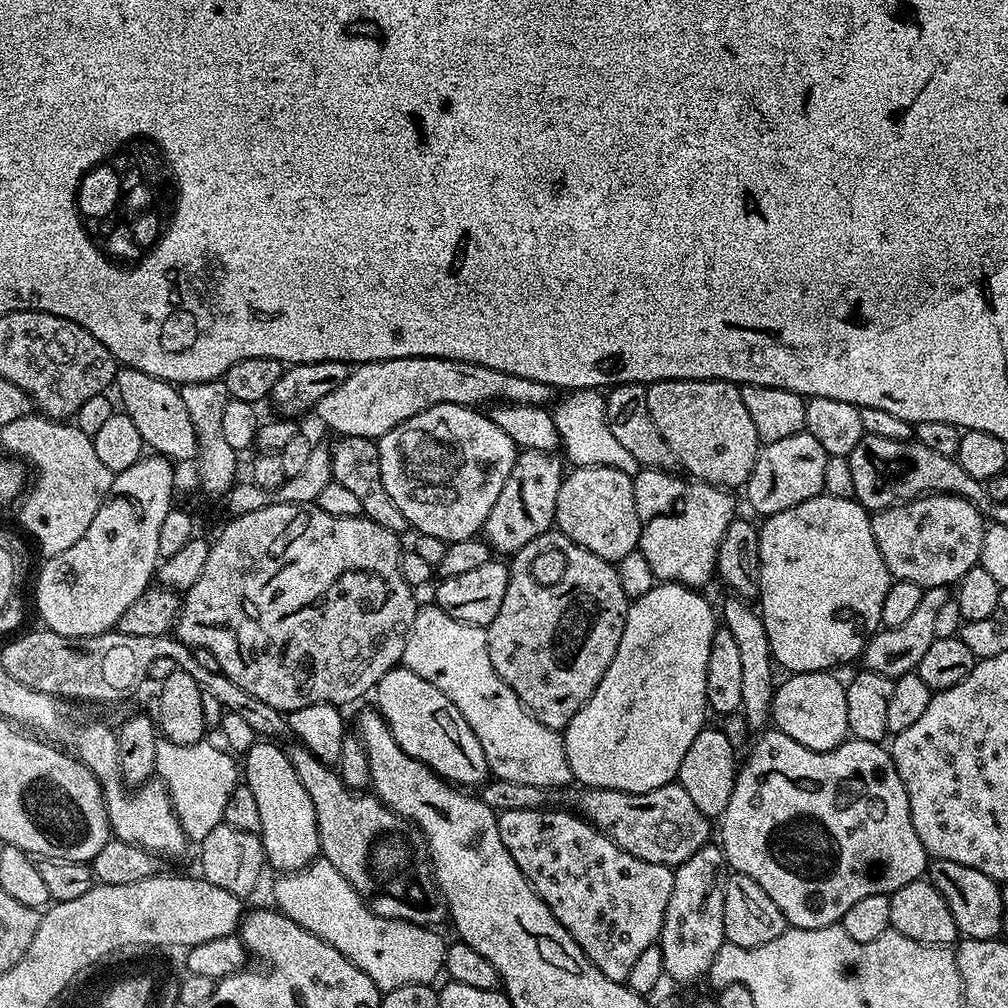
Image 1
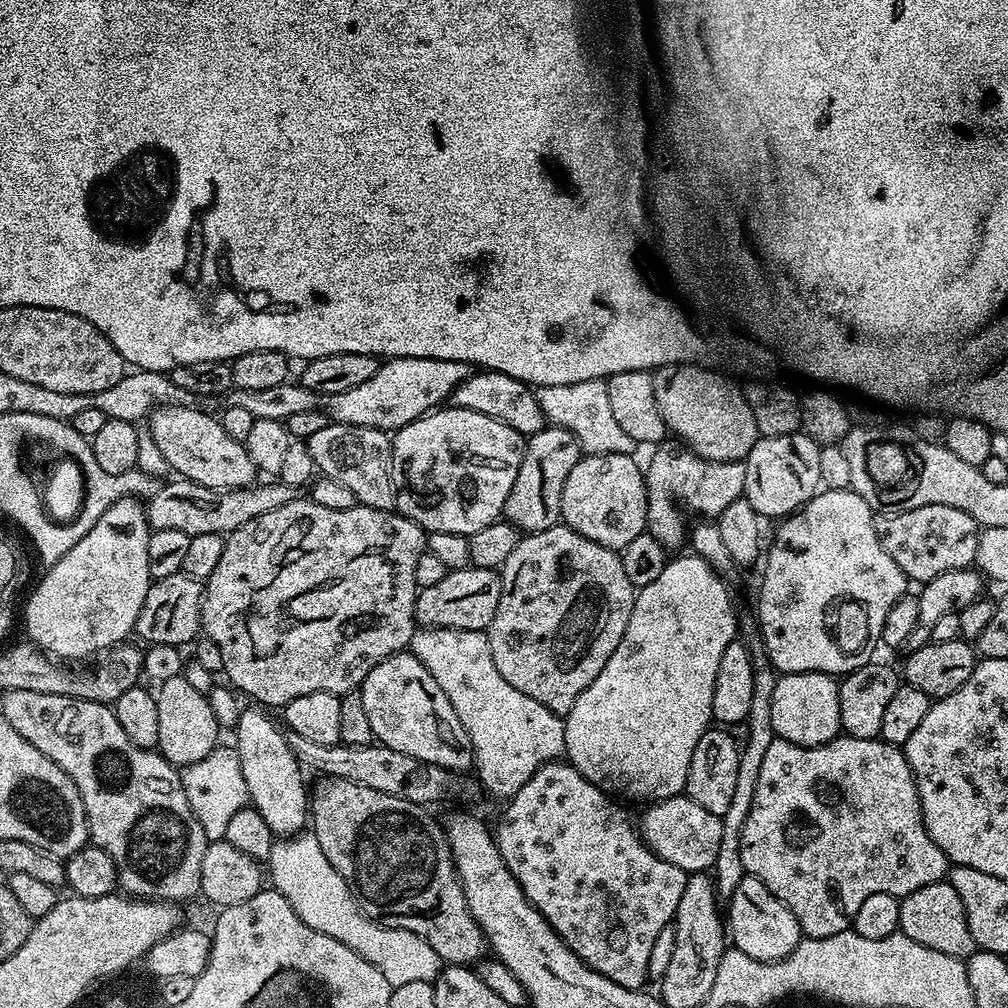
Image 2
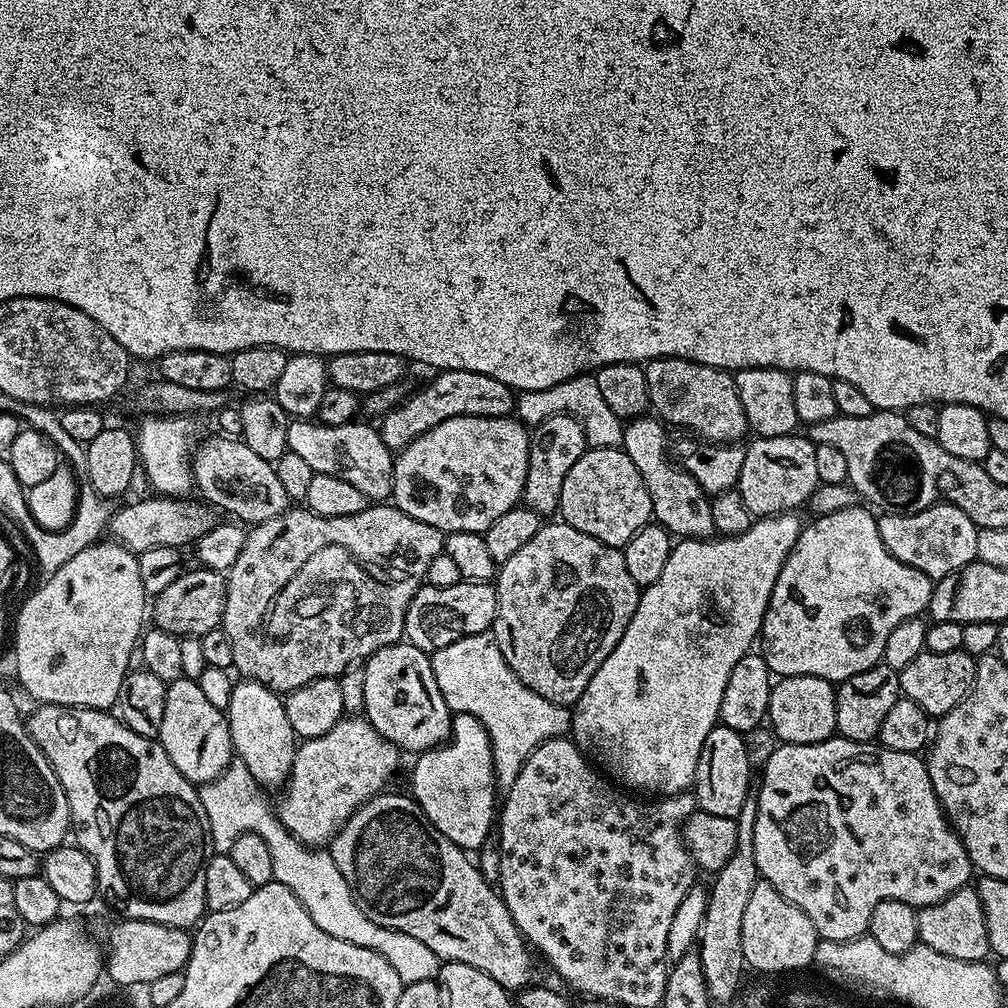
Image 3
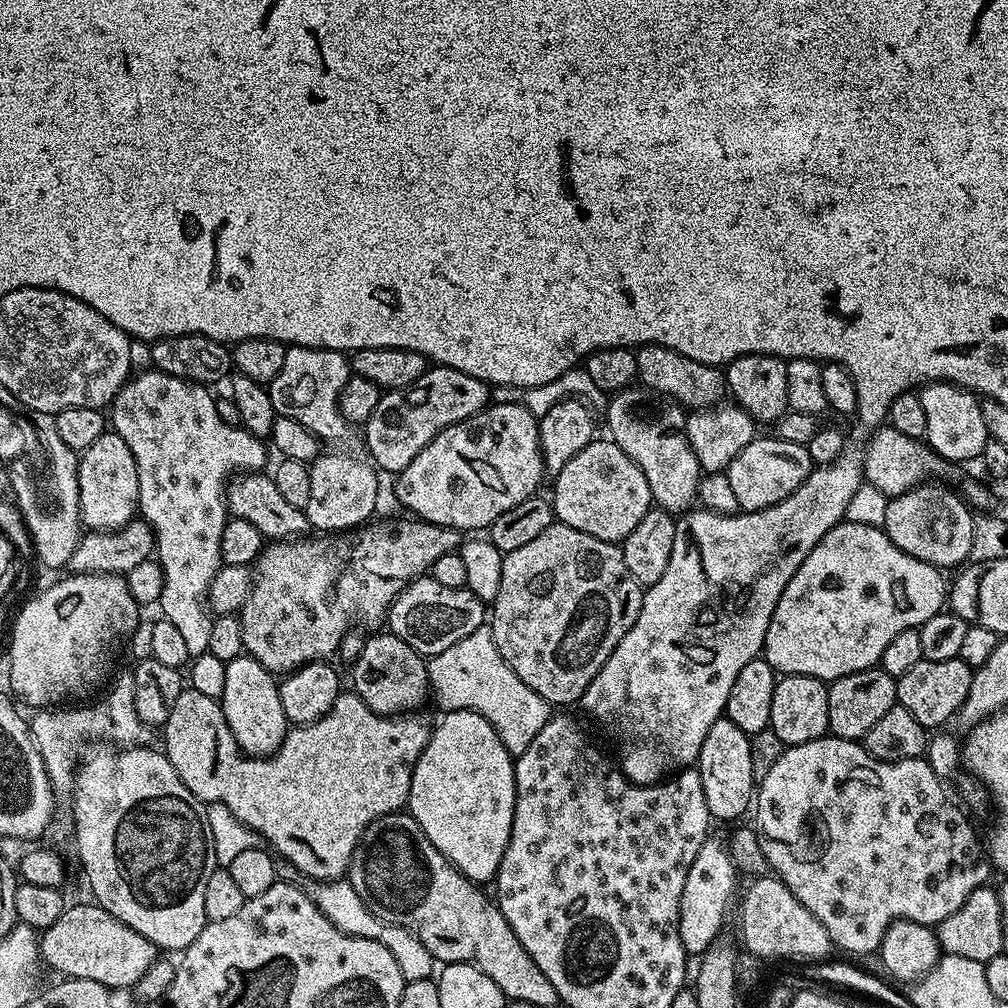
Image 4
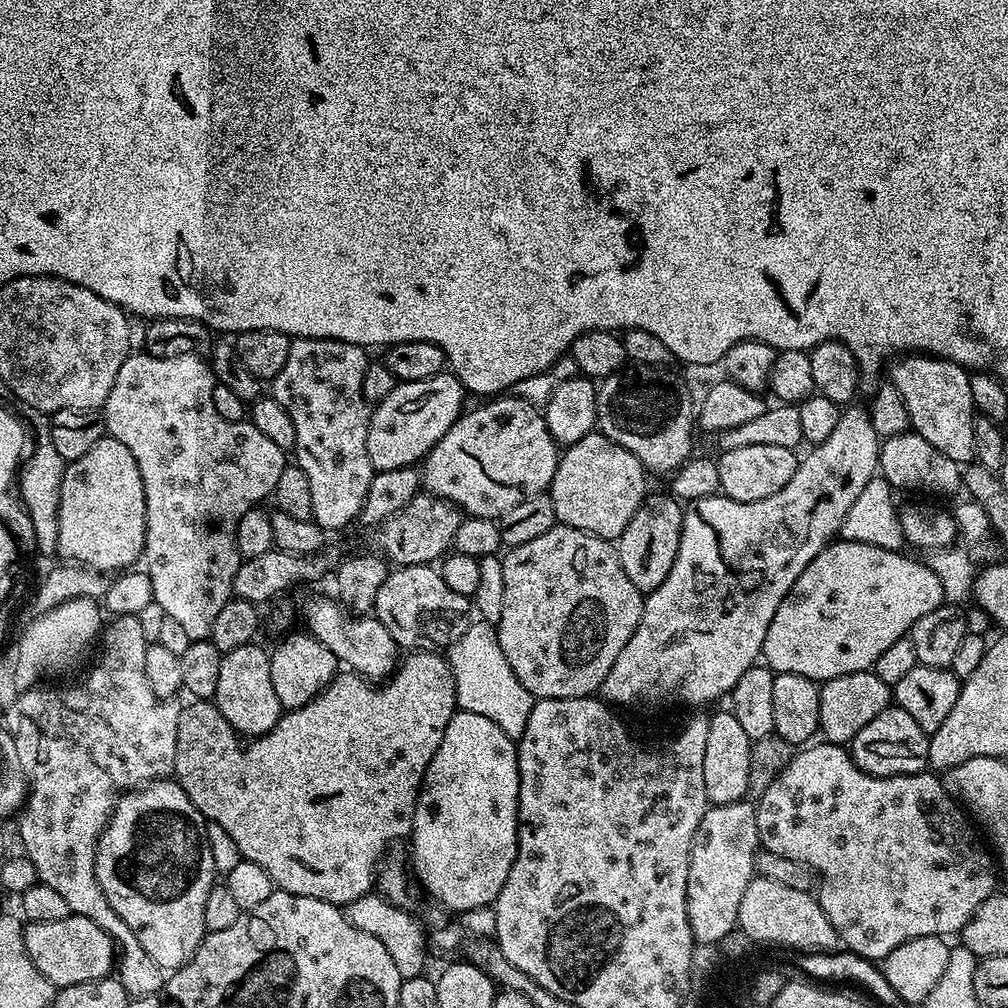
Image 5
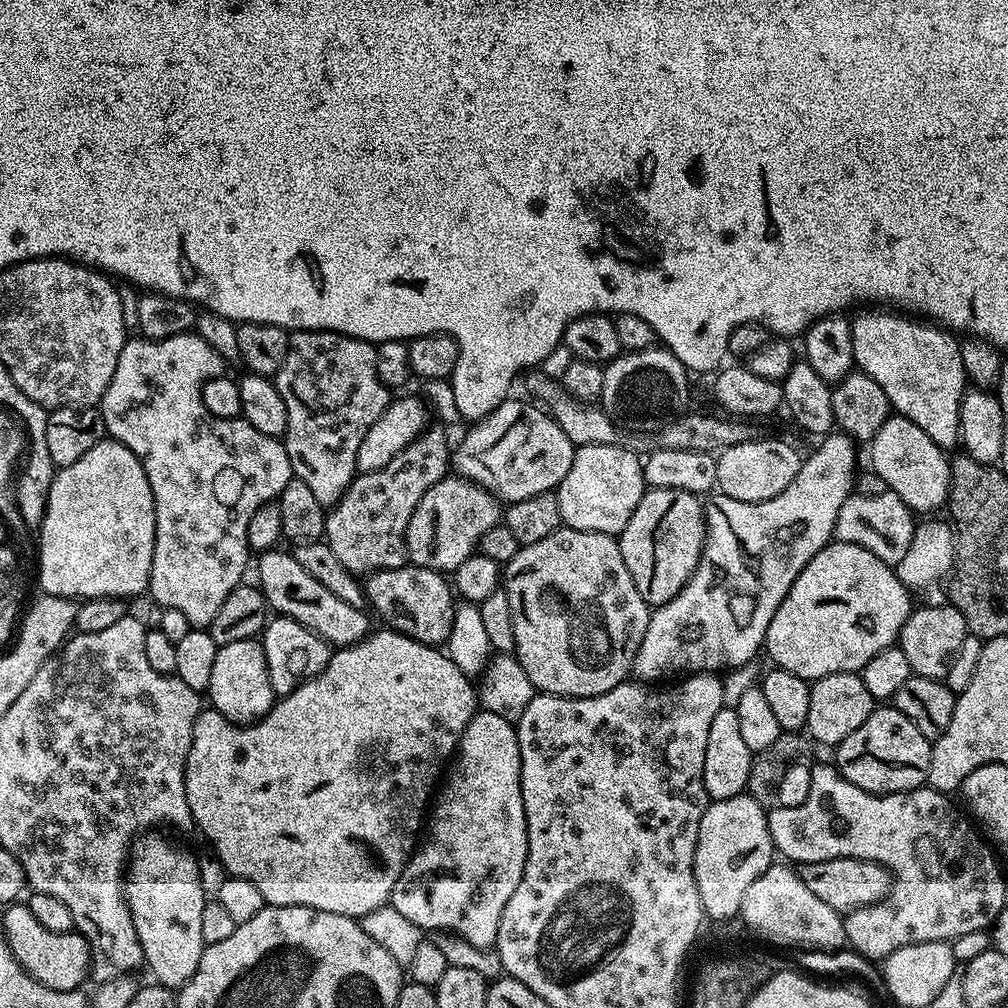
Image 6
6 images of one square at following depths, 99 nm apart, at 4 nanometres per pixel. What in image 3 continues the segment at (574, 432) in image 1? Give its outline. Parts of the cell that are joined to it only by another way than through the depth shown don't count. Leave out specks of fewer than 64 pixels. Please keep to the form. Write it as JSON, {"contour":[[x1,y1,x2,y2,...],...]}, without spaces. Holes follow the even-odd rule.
{"contour":[[595,375,575,376,566,382,558,382,558,386,537,392,521,392,516,397,515,415,525,426,541,424,546,418,563,412,580,423,589,448,618,448,623,445,625,421,614,414,614,410,610,410,610,405,606,403,606,398,602,398,602,390,598,390]]}

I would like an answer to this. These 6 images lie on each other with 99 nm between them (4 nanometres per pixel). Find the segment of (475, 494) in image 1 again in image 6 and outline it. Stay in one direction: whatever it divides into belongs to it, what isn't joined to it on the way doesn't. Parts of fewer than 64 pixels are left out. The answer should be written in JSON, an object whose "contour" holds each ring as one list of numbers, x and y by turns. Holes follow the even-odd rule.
{"contour":[[506,399,488,416,475,421,450,456,451,467,465,480,472,480,508,504,559,488,577,449,553,416,524,400]]}

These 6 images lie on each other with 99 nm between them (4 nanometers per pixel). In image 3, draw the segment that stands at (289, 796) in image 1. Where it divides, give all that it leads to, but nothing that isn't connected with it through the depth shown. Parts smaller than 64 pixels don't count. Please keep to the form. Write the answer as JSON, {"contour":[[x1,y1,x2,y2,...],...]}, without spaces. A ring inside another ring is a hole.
{"contour":[[244,678,233,683,226,715,235,755,246,762,246,770,254,774,261,786,279,789,292,772,298,747,298,737,290,726,290,718,286,718,283,699,257,680]]}

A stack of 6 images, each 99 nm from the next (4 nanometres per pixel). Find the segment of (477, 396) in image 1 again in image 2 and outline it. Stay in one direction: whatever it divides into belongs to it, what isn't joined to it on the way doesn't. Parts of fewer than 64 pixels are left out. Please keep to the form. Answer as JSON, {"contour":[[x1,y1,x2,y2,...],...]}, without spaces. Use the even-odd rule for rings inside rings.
{"contour":[[397,356,385,359,380,369,370,374,366,382,354,386,354,390,342,390,342,394,327,397,323,404,322,397,316,392,309,392,307,388,301,388,296,382,270,386,267,390,232,388,227,393,226,404,242,406,242,410,248,411,255,420,274,419,281,422,292,414,318,411,323,408,331,423,366,426,394,434,399,428,414,422,419,416,427,416,429,412,441,407,451,397,453,390,462,382,466,382,473,371,473,365,466,362]]}

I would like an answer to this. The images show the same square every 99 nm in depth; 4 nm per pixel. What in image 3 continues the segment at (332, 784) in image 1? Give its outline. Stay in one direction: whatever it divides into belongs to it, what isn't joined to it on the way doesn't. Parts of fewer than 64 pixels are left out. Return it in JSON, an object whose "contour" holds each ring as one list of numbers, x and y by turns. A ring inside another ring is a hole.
{"contour":[[385,790,379,796,371,796,340,827,340,833,330,845,334,866,342,870,342,878,346,878,352,888,362,914,366,914,366,918,378,926,418,938,418,942,430,946,430,950,434,950,442,962,474,966,474,970,490,974,490,978,494,978,494,982,498,982,498,986,502,986,509,994,519,993,521,988,529,987,534,980,533,953,514,918,510,918,510,910,499,891,493,885,492,888,488,885,491,884,489,877,481,874,467,851,444,837,431,824,411,795,399,796,392,791]]}

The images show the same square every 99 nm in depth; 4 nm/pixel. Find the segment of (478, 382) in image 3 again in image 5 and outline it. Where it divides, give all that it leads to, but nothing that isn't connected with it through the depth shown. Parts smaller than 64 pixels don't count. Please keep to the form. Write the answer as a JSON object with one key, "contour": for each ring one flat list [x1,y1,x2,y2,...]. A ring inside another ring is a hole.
{"contour":[[445,370,439,372,437,376,422,378,421,380,405,380,397,383,395,388,390,390,386,398,371,409,368,417,368,433,366,434,366,450,370,454,370,462,376,472,385,472,386,470,398,470,399,468,411,468,419,465,428,451,437,444,454,426,454,422,459,420,465,411,464,396,466,389,460,383,457,376,453,376,451,371]]}

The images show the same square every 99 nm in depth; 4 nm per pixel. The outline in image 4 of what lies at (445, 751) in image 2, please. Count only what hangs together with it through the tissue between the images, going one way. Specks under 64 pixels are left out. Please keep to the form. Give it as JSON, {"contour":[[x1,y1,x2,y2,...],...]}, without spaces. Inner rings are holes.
{"contour":[[384,630,379,634,369,635,362,652,351,665,352,684,357,696,374,710,377,716,399,716,412,714,424,699,429,699,428,666,425,657,415,652,402,638,393,636,391,632]]}

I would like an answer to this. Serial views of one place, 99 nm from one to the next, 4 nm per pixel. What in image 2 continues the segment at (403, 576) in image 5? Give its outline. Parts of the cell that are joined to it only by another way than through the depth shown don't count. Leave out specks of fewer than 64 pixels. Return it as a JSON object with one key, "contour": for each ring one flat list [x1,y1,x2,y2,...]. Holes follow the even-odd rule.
{"contour":[[473,568,448,571,438,586,426,586,416,593,416,622,426,628,457,628,483,632,498,610,500,573,490,568]]}

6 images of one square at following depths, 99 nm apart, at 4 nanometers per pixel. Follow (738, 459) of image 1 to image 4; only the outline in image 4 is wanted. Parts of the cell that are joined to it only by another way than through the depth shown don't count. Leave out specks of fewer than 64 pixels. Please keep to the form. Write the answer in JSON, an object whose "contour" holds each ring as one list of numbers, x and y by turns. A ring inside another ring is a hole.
{"contour":[[642,344,635,349,636,371,638,380,645,388,651,388,653,392,660,392,663,396,671,396,677,404,688,410,707,410,714,404,719,404,725,399,726,385,724,374,719,367,702,362,694,362,694,358,686,358,678,350,670,350,661,344]]}

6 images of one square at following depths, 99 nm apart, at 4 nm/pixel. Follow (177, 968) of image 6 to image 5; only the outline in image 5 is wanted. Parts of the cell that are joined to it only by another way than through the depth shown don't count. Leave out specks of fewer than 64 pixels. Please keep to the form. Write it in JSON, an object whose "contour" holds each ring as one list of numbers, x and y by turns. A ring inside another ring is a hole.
{"contour":[[175,779,154,780,139,790,128,790,117,799,112,817,96,841,96,877,106,902,122,918,125,928,134,930,134,938,142,942,142,950,165,970,182,967,198,950,206,935,204,915,206,894,217,883,218,873,208,845,208,830,204,815]]}

